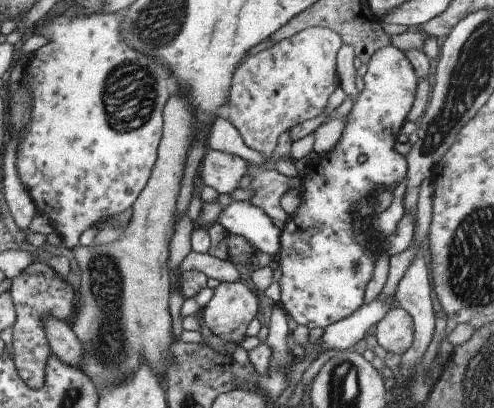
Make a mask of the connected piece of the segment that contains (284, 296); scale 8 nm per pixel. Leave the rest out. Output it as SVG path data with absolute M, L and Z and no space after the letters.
M396 46L378 48L368 60L362 81L364 89L358 93L345 117L341 136L326 154L318 156L317 161L308 163L308 167L301 174L303 189L300 206L280 230L277 267L282 276L279 279L278 303L297 325L306 325L308 328L325 328L348 317L363 303L365 285L371 276L373 259L377 251L382 250L382 241L376 242L372 239L373 230L370 235L360 234L356 203L366 195L374 198L383 188L400 183L407 170L406 160L403 155L392 149L392 145L406 121L405 117L412 105L418 82L409 59Z

